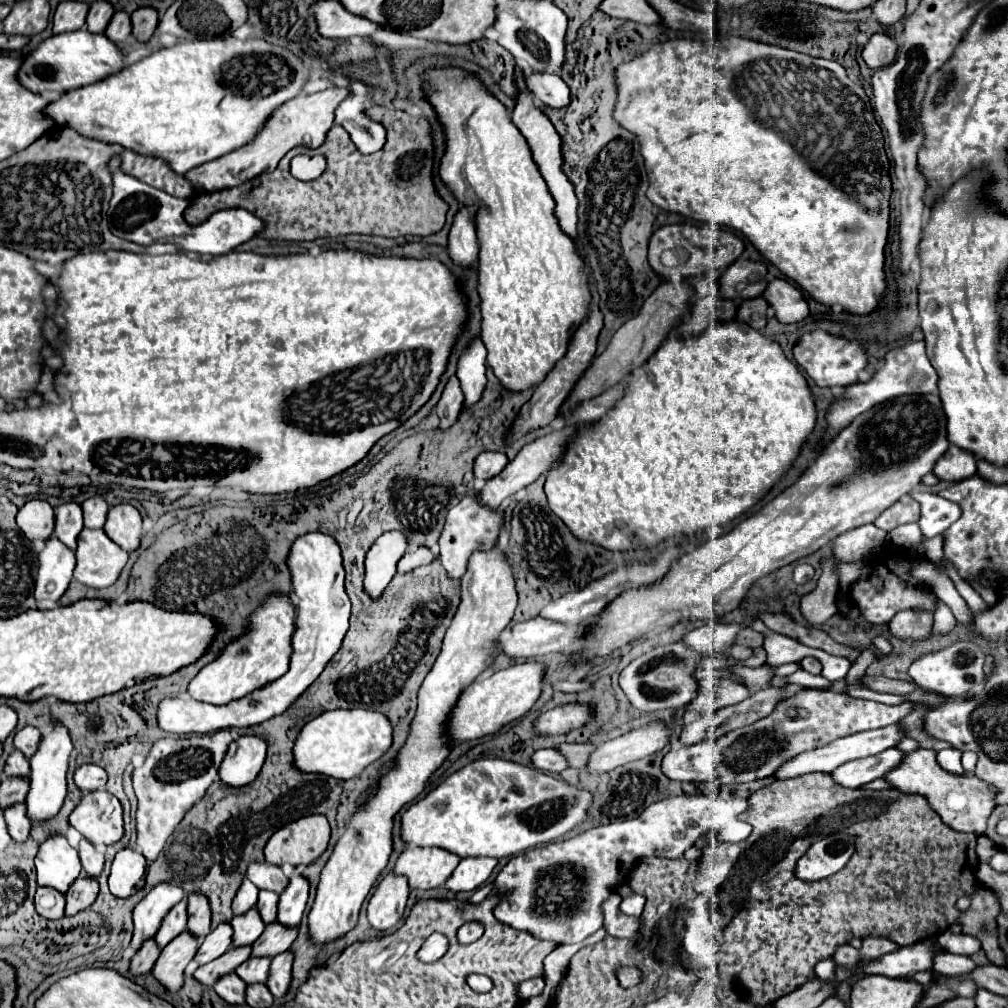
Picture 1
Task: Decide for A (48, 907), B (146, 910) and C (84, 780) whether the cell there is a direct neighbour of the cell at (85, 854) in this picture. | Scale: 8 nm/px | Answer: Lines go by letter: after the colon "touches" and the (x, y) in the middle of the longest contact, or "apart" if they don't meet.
A: apart
B: apart
C: apart

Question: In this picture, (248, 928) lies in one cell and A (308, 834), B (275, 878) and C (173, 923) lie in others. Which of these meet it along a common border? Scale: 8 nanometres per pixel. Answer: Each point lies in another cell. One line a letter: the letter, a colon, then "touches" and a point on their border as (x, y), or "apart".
A: apart
B: apart
C: apart

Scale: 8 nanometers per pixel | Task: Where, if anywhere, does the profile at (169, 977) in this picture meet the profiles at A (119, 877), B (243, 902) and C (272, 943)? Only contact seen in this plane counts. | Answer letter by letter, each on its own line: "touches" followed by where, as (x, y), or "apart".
A: apart
B: apart
C: apart

